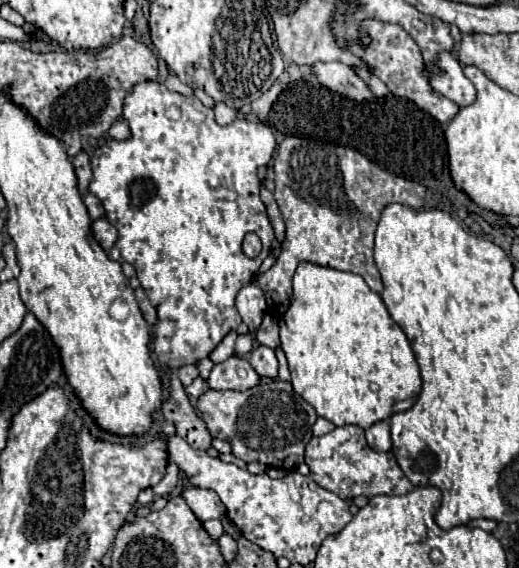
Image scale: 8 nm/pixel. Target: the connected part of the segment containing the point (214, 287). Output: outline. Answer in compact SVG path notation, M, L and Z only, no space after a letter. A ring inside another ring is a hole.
M141 81L129 89L123 101L123 119L129 125L131 137L125 141L109 139L95 149L91 157L93 179L89 193L101 199L105 217L119 231L109 259L135 267L141 287L157 309L157 325L153 327L153 351L157 359L171 369L179 369L205 359L217 343L242 322L235 307L235 295L241 287L255 281L275 239L259 197L261 181L257 171L269 165L277 143L269 125L247 119L219 125L213 109L205 107L195 95L169 91L159 81ZM249 231L257 233L263 241L263 251L255 259L247 259L241 251L241 241Z

